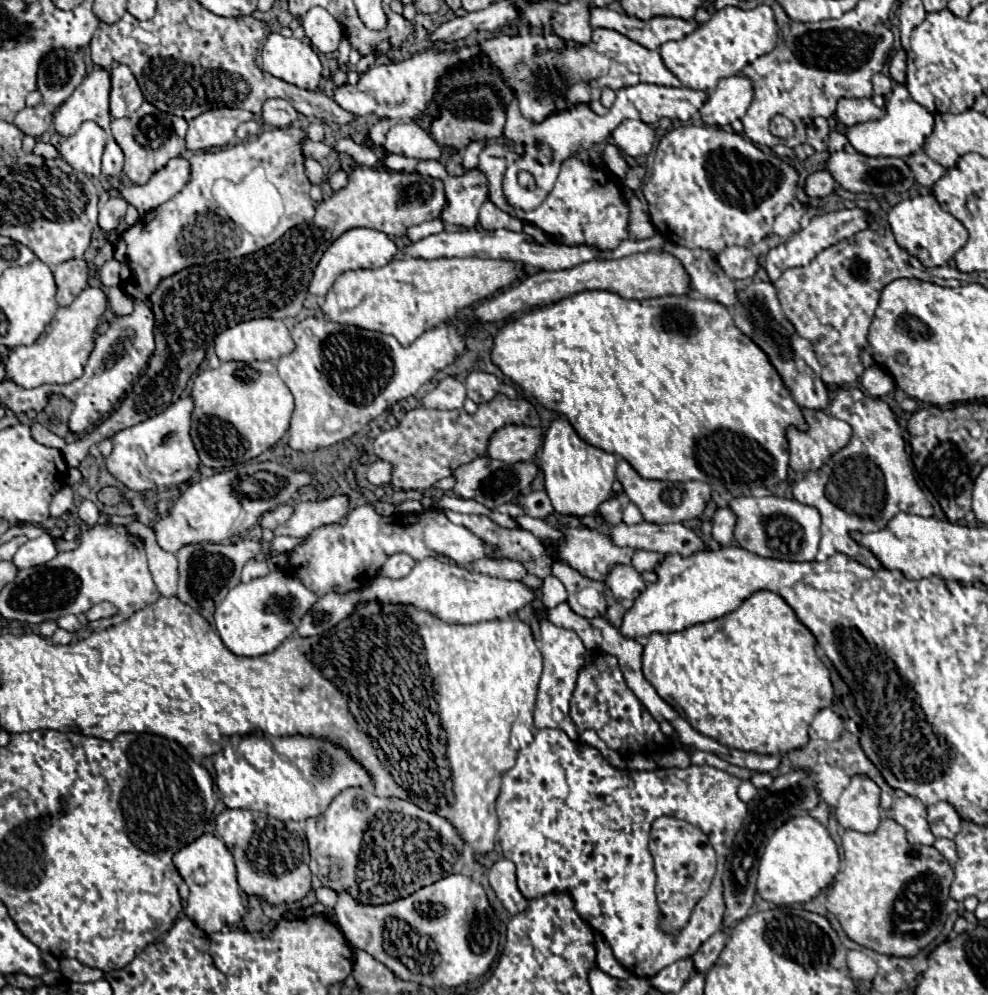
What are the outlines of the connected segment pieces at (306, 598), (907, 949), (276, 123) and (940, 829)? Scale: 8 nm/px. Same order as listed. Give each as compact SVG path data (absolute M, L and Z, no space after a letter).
M274 571L230 589L226 599L216 605L214 625L232 653L258 657L272 653L286 637L290 637L296 631L296 625L300 625L300 617L316 603L316 599L318 595L306 589L298 577Z
M882 819L874 833L846 829L842 835L844 867L834 879L826 909L840 921L844 933L862 947L884 955L912 957L928 947L948 917L946 901L954 869L934 847L910 845L904 827Z
M268 99L262 105L262 119L272 127L288 127L298 119L298 111L286 99Z
M938 801L936 805L928 807L928 823L934 837L954 839L954 835L960 831L960 815L948 801Z

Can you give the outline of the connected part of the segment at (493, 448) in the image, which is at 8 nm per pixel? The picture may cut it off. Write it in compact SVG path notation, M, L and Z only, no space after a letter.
M506 425L492 435L488 453L492 459L512 465L518 461L532 459L540 447L540 441L542 441L542 433L538 427Z

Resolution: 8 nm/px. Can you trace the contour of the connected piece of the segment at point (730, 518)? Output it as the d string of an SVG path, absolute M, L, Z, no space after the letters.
M726 507L718 509L712 517L712 537L720 545L730 545L734 539L734 525L736 525L736 515Z

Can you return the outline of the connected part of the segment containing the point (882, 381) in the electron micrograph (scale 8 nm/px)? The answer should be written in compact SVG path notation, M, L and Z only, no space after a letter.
M872 365L864 371L864 375L860 377L860 383L864 385L864 389L872 395L872 397L884 397L886 393L890 393L894 389L894 381L892 377L880 367L880 365Z

